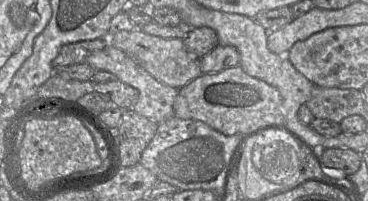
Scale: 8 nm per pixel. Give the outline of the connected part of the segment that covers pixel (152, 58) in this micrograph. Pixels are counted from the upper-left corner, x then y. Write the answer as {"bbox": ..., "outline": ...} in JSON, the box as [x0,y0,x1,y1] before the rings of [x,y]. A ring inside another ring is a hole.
{"bbox":[109,28,202,89],"outline":[[[135,28],[111,35],[109,44],[128,54],[157,81],[170,87],[181,89],[202,75],[200,59],[187,50],[184,39],[164,39]]]}

